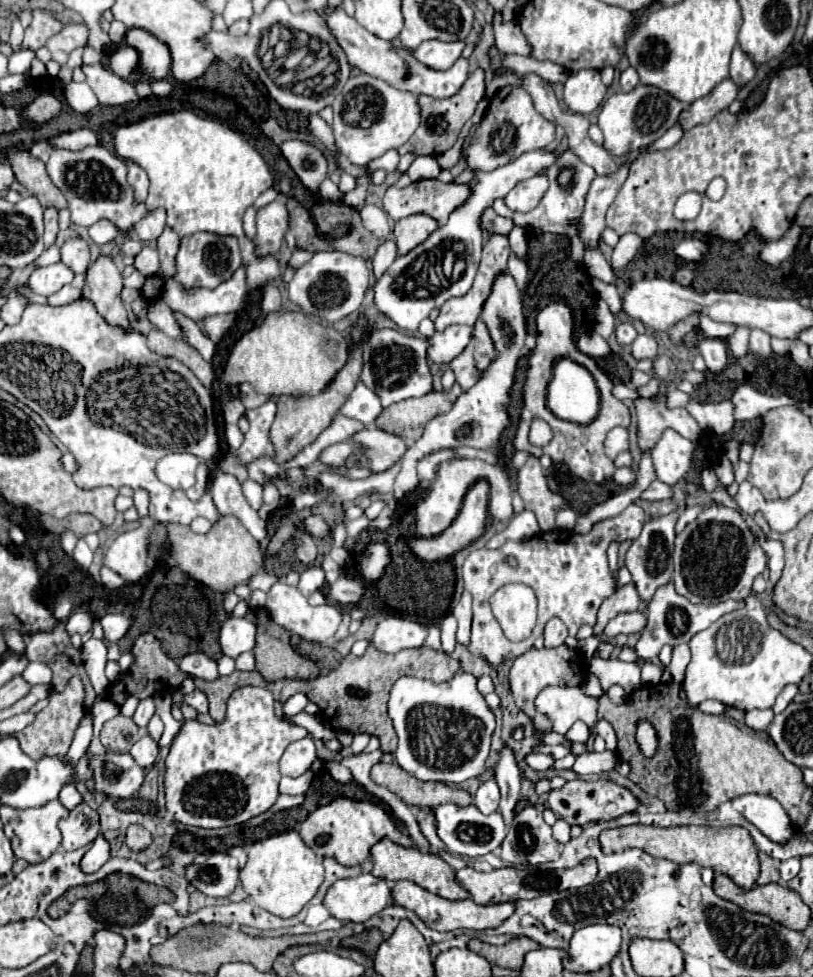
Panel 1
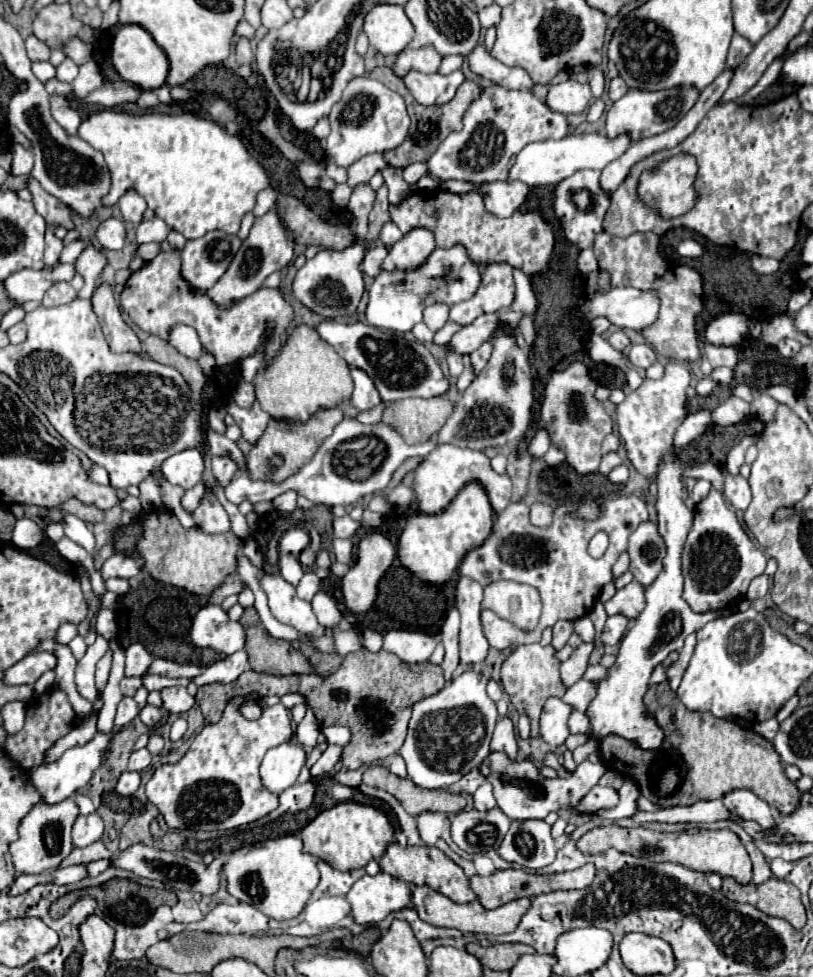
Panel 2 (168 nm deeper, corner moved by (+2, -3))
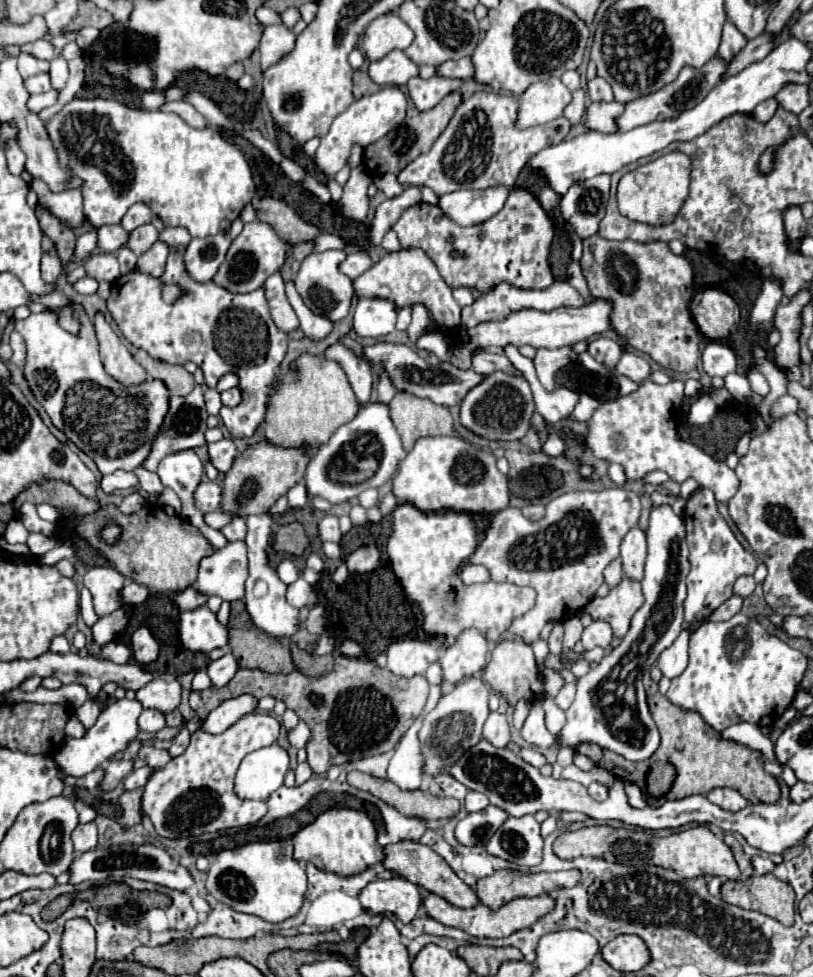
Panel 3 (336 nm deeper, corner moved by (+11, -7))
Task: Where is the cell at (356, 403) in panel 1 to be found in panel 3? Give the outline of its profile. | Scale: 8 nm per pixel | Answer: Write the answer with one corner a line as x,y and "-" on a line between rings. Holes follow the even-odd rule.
334,344
326,350
324,354
328,360
334,360
342,366
344,374
348,376
348,382
358,398
360,404
366,404
370,400
372,394
372,384
374,384
374,376
370,370
370,364
366,360
362,360
360,356
356,356
350,348
346,348
344,344

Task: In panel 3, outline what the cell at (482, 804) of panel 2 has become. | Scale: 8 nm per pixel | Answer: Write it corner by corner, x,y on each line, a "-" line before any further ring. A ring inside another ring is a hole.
472,790
472,792
468,792
468,796
466,796
464,808
466,808
468,812
480,812
480,810
484,810
488,804
490,804
490,802
488,802
488,798
486,798
484,794

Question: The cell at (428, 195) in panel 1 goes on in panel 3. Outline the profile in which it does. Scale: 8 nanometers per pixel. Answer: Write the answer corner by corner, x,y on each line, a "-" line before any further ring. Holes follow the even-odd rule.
526,190
510,192
504,208
492,220
482,222
478,226
462,228
454,224
454,220
450,220
438,206
420,202
410,206
400,216
400,220
392,226
392,230
398,234
402,248
422,248
434,260
434,264
440,270
440,276
450,286
466,286
478,292
486,292
498,282
510,282
512,286
518,286
518,288
548,288
554,282
550,264
548,264
548,252
554,238
554,228
544,208
540,206
540,202

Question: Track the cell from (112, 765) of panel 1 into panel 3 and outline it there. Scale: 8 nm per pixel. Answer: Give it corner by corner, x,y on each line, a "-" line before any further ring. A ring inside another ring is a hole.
142,766
142,768
138,768
138,770
132,770
126,778
124,778
124,790
134,790
134,788
140,788
140,786
144,786
146,782
148,782
148,778
150,778
150,774
152,774
154,770
152,768
148,768
148,766

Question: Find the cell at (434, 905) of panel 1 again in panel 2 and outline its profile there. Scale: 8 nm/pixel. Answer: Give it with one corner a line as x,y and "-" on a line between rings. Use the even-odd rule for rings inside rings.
417,886
413,892
413,904
415,904
415,910
419,912
421,920
425,920
433,926
457,928
461,932
475,932
475,934
509,934
519,926
523,914
529,910
531,898
519,898
519,900
507,902
495,910
487,910
477,900
469,902
469,904
457,904
429,886

